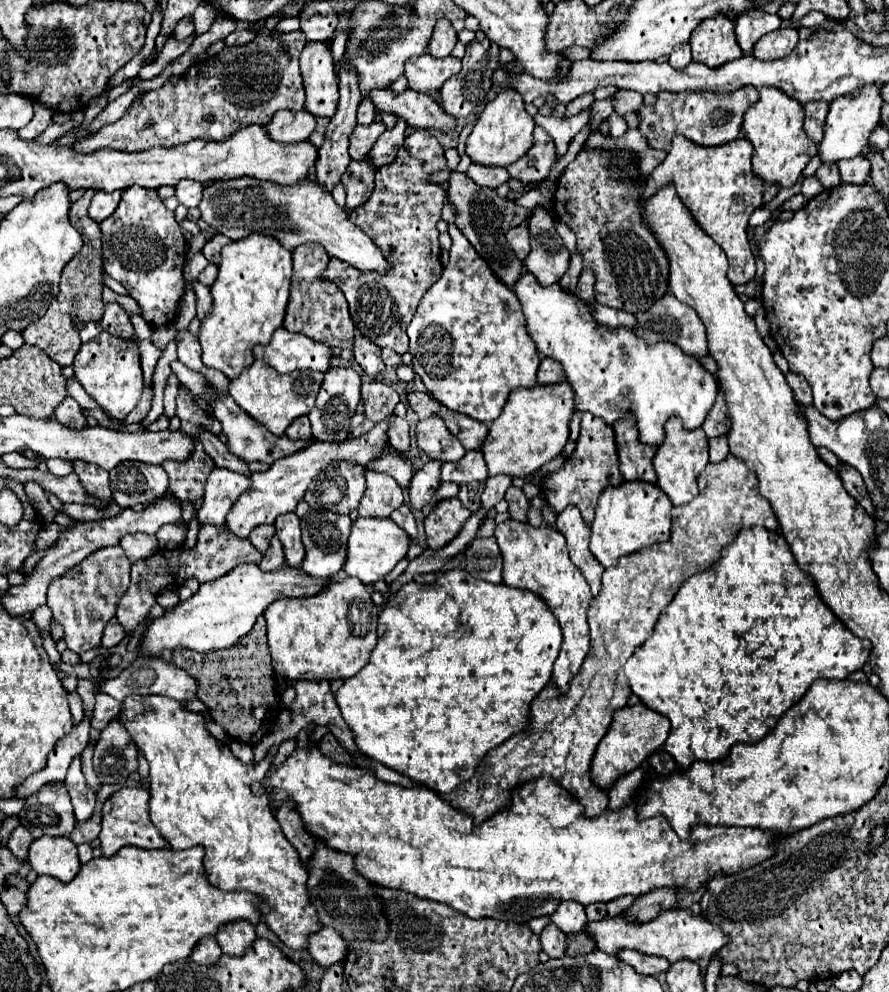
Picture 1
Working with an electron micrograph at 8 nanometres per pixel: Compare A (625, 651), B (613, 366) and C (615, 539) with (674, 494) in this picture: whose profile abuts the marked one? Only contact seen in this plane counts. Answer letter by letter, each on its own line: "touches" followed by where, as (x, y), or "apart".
A: touches (697, 487)
B: touches (683, 426)
C: touches (666, 494)

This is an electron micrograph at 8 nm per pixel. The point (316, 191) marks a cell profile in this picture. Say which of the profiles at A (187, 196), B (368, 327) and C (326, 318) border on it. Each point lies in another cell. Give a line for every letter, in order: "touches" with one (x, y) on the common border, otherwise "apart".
A: touches (202, 196)
B: touches (373, 242)
C: touches (316, 243)

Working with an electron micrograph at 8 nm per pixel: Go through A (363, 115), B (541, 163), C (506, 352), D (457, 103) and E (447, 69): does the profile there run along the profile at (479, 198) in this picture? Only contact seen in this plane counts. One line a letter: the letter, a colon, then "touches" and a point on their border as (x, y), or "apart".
A: apart
B: apart
C: touches (474, 247)
D: apart
E: apart

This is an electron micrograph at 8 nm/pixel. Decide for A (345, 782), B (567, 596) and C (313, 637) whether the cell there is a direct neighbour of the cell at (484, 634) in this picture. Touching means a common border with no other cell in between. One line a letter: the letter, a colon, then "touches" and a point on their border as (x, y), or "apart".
A: touches (431, 789)
B: touches (552, 615)
C: touches (372, 648)

